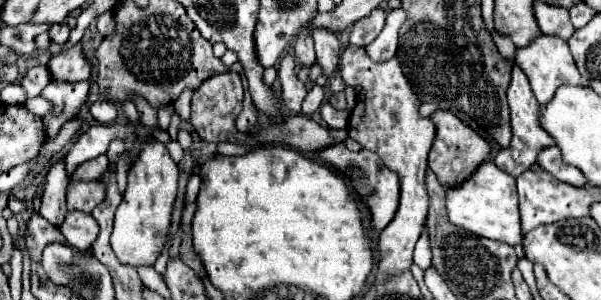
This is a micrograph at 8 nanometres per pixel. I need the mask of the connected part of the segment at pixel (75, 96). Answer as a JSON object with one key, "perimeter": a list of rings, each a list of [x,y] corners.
{"perimeter":[[[53,80],[43,92],[43,98],[55,104],[55,112],[47,114],[43,118],[43,124],[47,126],[47,138],[55,138],[61,124],[71,120],[75,112],[81,110],[81,106],[87,102],[89,96],[89,80],[83,82],[61,82]]]}

